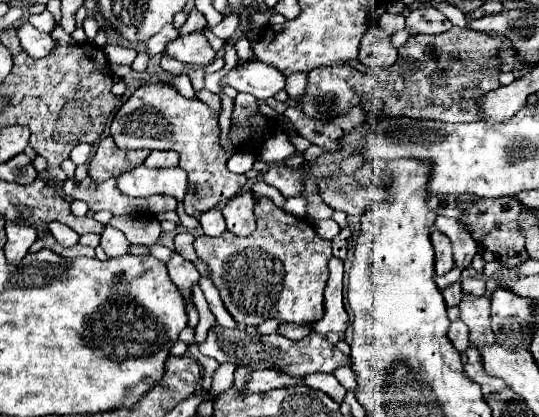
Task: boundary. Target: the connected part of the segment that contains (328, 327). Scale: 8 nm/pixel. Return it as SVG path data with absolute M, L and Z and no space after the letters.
M332 257L328 269L330 269L330 277L324 291L324 317L312 325L312 331L320 335L328 335L328 333L344 335L348 327L348 315L342 303L342 273L344 273L342 259Z

